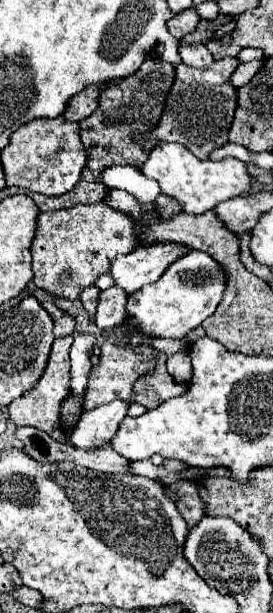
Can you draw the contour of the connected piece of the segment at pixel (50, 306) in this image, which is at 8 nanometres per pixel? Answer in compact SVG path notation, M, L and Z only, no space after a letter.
M45 302L43 308L51 314L51 318L53 318L53 322L55 322L55 326L53 326L53 334L55 334L55 338L63 338L63 336L73 334L75 320L73 320L67 312L59 310L53 302Z

